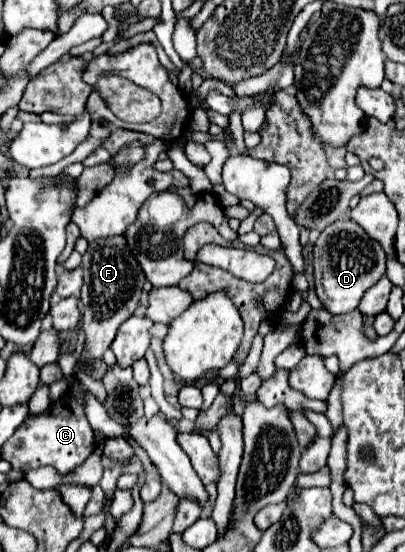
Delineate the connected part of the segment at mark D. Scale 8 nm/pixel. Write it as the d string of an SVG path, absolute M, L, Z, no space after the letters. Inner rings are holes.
M336 220L320 234L314 244L314 278L316 294L332 314L356 310L362 294L374 286L386 272L386 256L376 240L372 240L356 222Z

